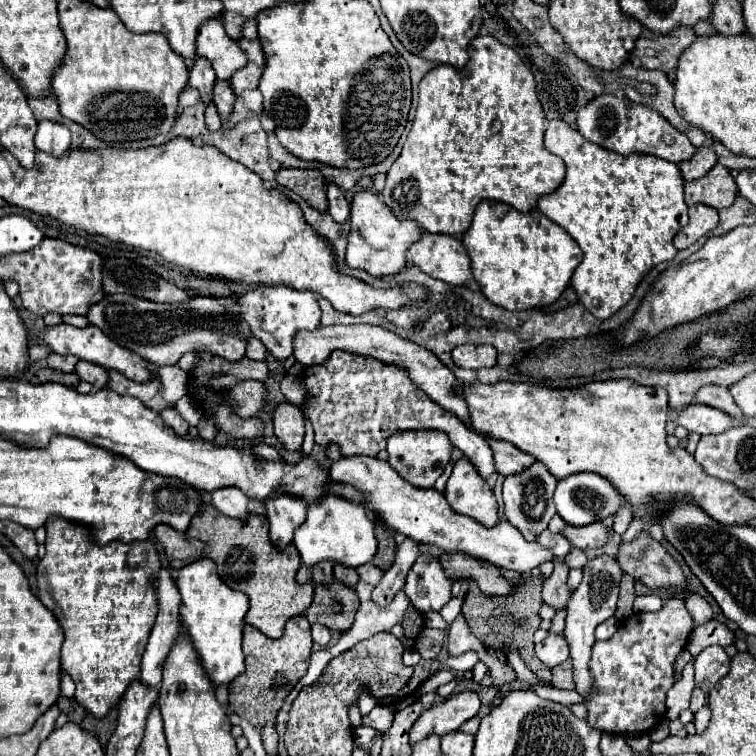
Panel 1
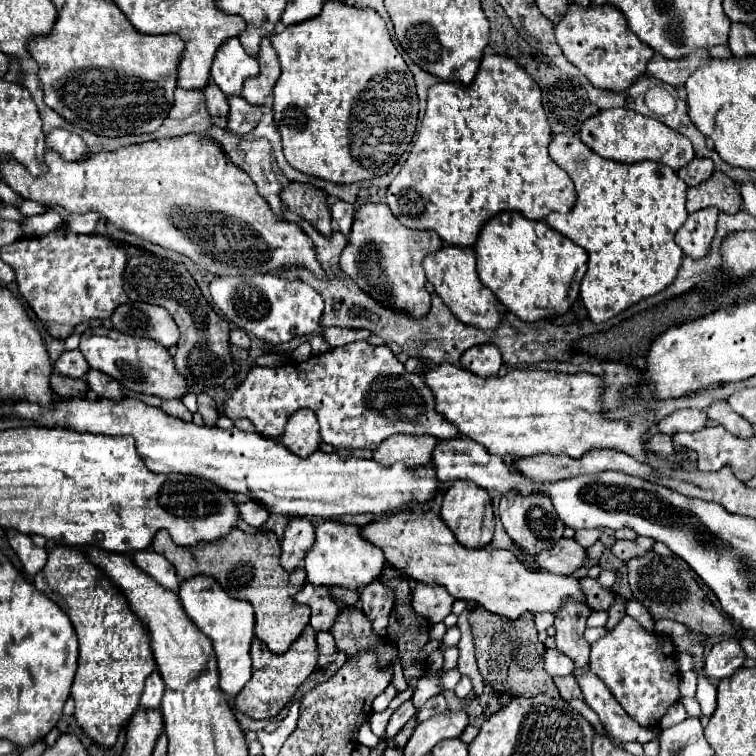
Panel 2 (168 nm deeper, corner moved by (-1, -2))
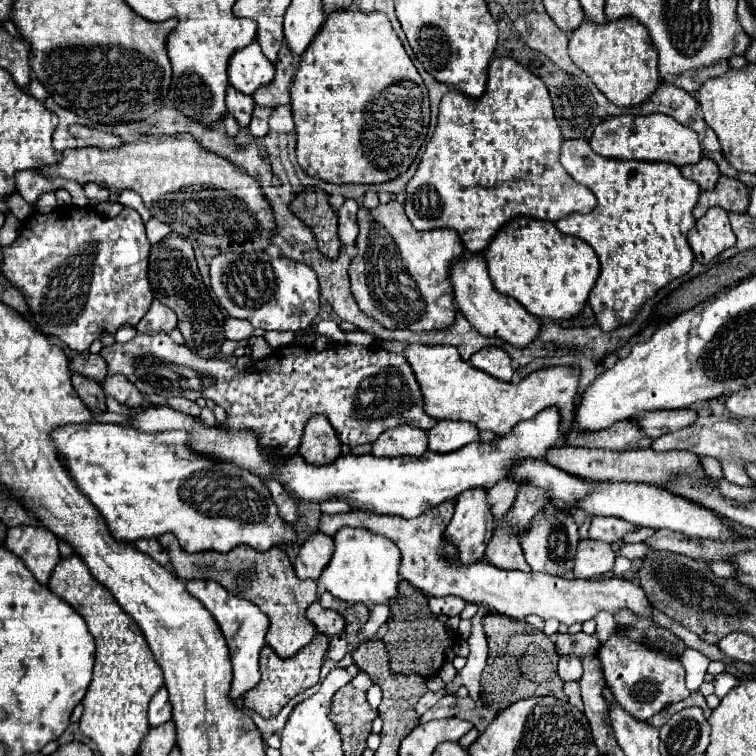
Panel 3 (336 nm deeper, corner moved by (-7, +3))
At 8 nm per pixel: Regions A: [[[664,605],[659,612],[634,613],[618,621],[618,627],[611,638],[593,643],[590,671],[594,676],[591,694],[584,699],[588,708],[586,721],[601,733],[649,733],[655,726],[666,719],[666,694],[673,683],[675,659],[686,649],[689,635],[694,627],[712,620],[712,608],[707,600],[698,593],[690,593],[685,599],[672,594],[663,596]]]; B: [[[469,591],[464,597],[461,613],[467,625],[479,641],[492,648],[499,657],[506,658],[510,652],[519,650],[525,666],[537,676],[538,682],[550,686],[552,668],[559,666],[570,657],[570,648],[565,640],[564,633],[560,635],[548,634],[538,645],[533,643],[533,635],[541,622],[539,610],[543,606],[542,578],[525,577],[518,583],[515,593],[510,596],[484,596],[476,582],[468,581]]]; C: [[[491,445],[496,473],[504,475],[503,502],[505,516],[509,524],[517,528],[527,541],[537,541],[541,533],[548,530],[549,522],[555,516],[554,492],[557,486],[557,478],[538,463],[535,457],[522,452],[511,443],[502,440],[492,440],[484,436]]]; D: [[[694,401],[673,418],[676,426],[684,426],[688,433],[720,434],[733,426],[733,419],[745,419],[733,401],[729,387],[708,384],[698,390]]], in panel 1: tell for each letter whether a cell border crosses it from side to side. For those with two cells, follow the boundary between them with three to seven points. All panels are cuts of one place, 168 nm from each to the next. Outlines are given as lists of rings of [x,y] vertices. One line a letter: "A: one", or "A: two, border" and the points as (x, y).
A: two, border (684, 599), (686, 611), (694, 626)
B: two, border (534, 645), (535, 654), (551, 669)
C: two, border (537, 463), (532, 463), (523, 471), (505, 477)
D: two, border (695, 402), (716, 407), (734, 418)

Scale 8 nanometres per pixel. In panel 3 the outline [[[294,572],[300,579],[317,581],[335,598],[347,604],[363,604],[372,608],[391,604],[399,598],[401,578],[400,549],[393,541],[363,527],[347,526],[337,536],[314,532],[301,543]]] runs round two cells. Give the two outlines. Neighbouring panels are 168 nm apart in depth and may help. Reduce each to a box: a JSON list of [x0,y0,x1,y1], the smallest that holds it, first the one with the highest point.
[[317,526,401,608],[294,532,334,581]]

